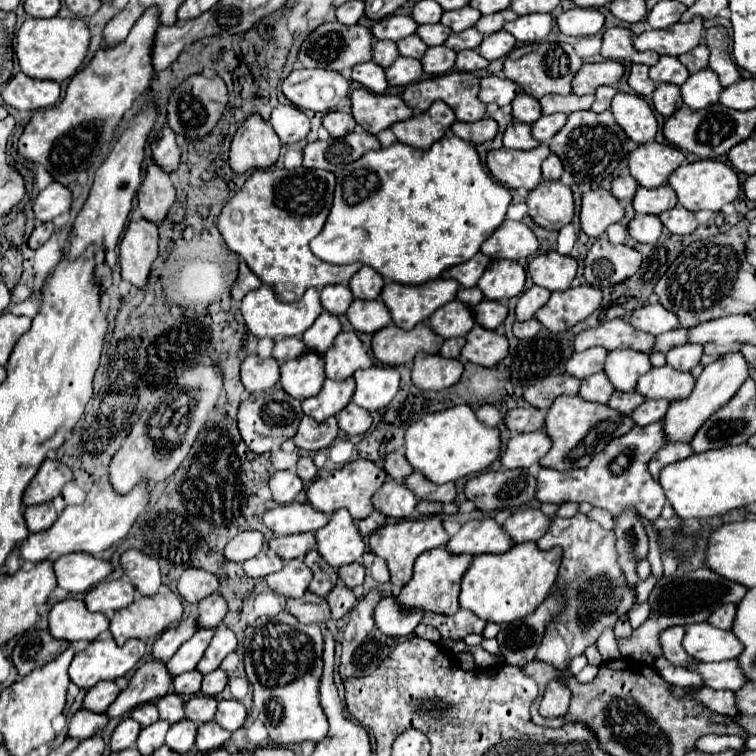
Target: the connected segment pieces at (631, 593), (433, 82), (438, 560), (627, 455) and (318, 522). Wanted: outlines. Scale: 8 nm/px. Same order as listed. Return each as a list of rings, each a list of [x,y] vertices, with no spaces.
[[[576,513],[570,519],[554,517],[548,533],[540,537],[536,545],[540,551],[562,547],[562,565],[554,583],[554,593],[560,593],[564,599],[562,613],[546,625],[536,659],[568,671],[572,657],[582,655],[586,647],[596,643],[606,627],[614,627],[616,621],[628,613],[636,601],[636,591],[634,587],[626,587],[626,583],[622,583],[618,553],[614,551],[614,529],[606,531],[582,513]]]
[[[452,71],[452,73],[446,73],[446,75],[438,75],[438,77],[428,77],[428,79],[420,79],[412,85],[408,85],[402,93],[402,99],[404,103],[414,109],[416,113],[422,113],[426,111],[436,99],[442,99],[444,103],[448,103],[458,121],[478,121],[486,115],[486,105],[478,99],[478,91],[480,91],[480,81],[478,77],[474,77],[472,73],[458,73],[458,71]]]
[[[444,547],[422,553],[416,559],[412,579],[396,595],[396,603],[406,609],[420,609],[420,611],[432,611],[432,613],[442,613],[442,615],[454,615],[460,609],[460,605],[458,605],[460,579],[464,575],[466,567],[470,565],[470,561],[472,561],[470,555],[448,555],[448,551]]]
[[[662,421],[650,423],[648,427],[632,427],[630,433],[614,439],[602,453],[598,453],[588,467],[572,469],[572,471],[552,471],[540,469],[536,499],[540,503],[564,503],[588,501],[598,509],[606,509],[614,519],[624,513],[628,507],[640,511],[650,523],[660,517],[660,511],[666,503],[666,495],[662,487],[648,473],[648,461],[652,455],[666,443],[666,435],[662,435]]]
[[[308,503],[278,505],[264,513],[264,525],[274,535],[294,535],[304,531],[318,531],[328,523],[328,515],[312,509]]]

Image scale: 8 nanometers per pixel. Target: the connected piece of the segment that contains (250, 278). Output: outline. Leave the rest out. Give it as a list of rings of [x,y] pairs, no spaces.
[[[242,261],[242,263],[240,263],[240,275],[238,275],[236,283],[232,285],[232,299],[238,303],[238,301],[244,299],[244,295],[246,295],[248,291],[258,289],[260,285],[262,285],[262,281],[260,281],[260,279],[248,269],[248,265]]]

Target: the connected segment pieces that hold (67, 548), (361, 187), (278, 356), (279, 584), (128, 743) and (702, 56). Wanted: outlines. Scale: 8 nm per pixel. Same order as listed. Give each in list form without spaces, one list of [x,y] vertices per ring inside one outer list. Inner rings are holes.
[[[110,483],[106,487],[94,485],[82,505],[66,507],[50,529],[28,535],[28,539],[20,547],[20,557],[28,559],[32,563],[38,563],[38,561],[46,561],[46,559],[56,561],[58,557],[76,553],[76,551],[90,553],[90,555],[102,553],[128,535],[132,523],[144,511],[146,503],[148,503],[146,483],[138,483],[138,487],[134,487],[134,491],[130,491],[128,495],[118,495]],[[92,537],[98,537],[98,539],[92,539]]]
[[[450,135],[436,141],[426,151],[396,141],[390,147],[362,155],[338,173],[328,221],[320,235],[310,243],[310,249],[316,257],[332,265],[360,261],[376,269],[388,281],[420,285],[438,279],[444,269],[472,259],[486,237],[506,219],[510,199],[510,191],[482,169],[478,153],[468,141]]]
[[[286,337],[286,339],[278,339],[272,351],[272,357],[278,363],[284,363],[286,359],[296,359],[298,355],[304,353],[304,343],[298,337]]]
[[[290,559],[282,567],[282,571],[268,575],[266,583],[270,585],[272,591],[284,597],[298,597],[304,595],[310,579],[312,579],[312,571],[306,567],[306,563],[302,559]]]
[[[126,717],[120,721],[120,725],[114,729],[112,733],[112,739],[110,739],[110,749],[112,751],[122,751],[122,749],[128,749],[128,747],[134,747],[136,739],[138,739],[138,733],[140,733],[140,725]]]
[[[700,43],[698,47],[694,47],[690,53],[684,53],[678,57],[690,73],[696,73],[696,71],[702,71],[708,67],[708,47],[704,43]]]

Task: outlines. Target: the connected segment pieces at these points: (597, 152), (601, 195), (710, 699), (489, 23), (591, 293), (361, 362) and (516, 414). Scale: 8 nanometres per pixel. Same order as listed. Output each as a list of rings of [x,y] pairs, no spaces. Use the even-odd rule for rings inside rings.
[[[574,111],[568,115],[568,123],[550,139],[550,151],[562,159],[564,171],[572,177],[576,185],[582,183],[602,183],[618,163],[628,155],[628,135],[614,121],[612,111]]]
[[[598,189],[584,193],[580,223],[582,231],[588,237],[600,237],[608,229],[608,225],[618,223],[622,217],[624,217],[624,207],[608,191]]]
[[[698,691],[694,695],[694,699],[704,703],[708,709],[712,709],[712,711],[716,711],[720,715],[736,717],[734,693],[730,693],[730,691]]]
[[[494,13],[494,15],[484,15],[478,19],[478,23],[474,25],[478,31],[482,31],[484,35],[490,35],[490,33],[496,33],[504,27],[506,19],[502,13]]]
[[[590,285],[554,291],[550,301],[536,313],[536,319],[550,331],[566,331],[592,315],[602,303],[602,291]]]
[[[354,331],[340,333],[334,339],[334,345],[324,355],[326,361],[326,377],[330,379],[348,379],[358,369],[366,369],[372,365],[368,351],[362,347],[362,341]]]
[[[526,405],[526,407],[510,409],[504,417],[504,423],[510,431],[526,433],[526,431],[542,429],[544,427],[544,417],[546,417],[546,411],[540,411],[532,405]]]

